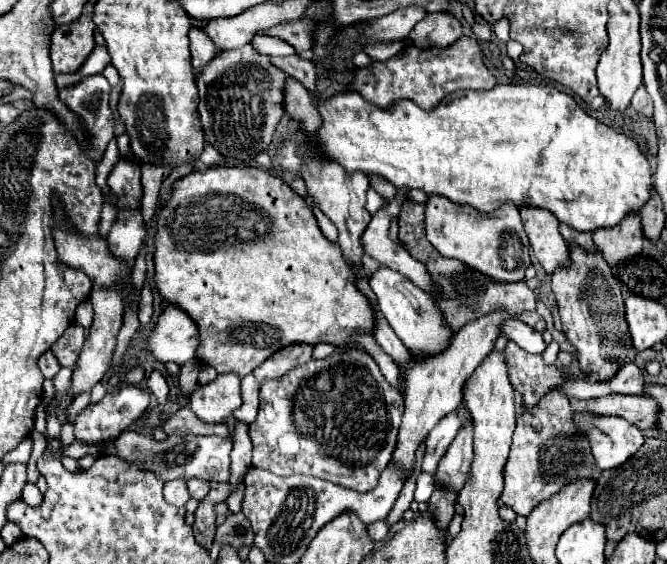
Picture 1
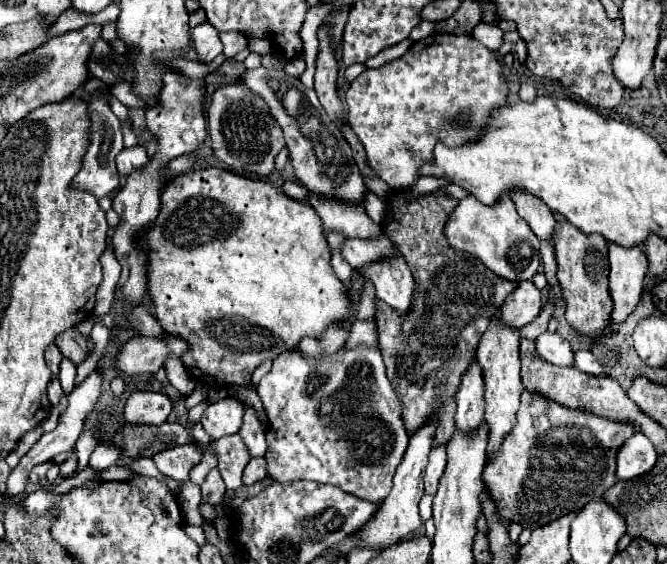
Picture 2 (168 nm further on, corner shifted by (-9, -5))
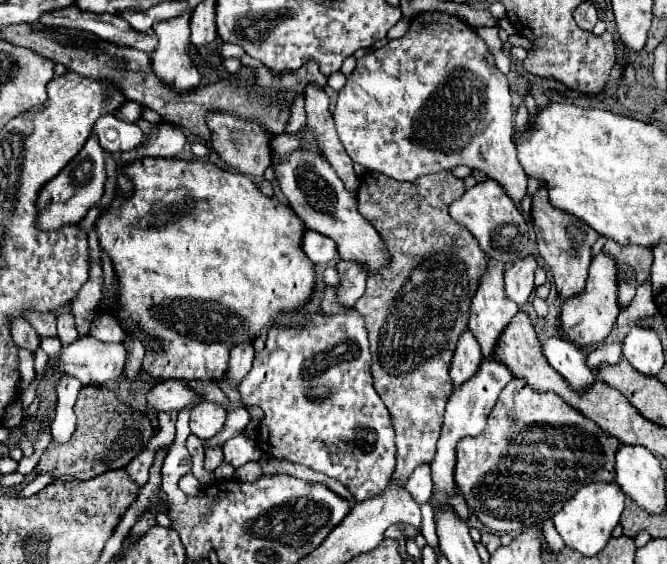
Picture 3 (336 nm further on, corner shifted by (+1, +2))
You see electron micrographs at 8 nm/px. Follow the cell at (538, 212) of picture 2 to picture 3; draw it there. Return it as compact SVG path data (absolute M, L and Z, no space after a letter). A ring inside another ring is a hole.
M423 12L411 20L411 28L405 36L357 60L357 68L347 76L347 84L339 92L333 118L351 160L371 172L413 182L419 176L465 164L497 180L517 206L527 196L529 180L517 160L513 144L513 106L507 78L495 66L485 42L455 16Z

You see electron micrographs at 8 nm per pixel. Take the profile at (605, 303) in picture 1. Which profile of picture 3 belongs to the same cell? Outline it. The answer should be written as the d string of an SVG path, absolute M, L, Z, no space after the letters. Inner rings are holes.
M539 188L537 194L533 196L531 216L533 216L535 234L537 234L537 248L553 276L557 296L563 300L569 300L569 298L581 294L585 290L587 270L591 264L591 248L597 242L599 234L593 228L589 228L587 224L581 224L581 220L577 220L575 216L565 216L565 212L557 212L557 208L553 208L549 204L545 188Z

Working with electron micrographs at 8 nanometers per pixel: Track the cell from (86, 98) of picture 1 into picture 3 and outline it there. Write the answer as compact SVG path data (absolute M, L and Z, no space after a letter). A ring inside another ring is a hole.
M91 134L81 148L81 152L53 178L49 184L43 186L37 206L41 210L39 224L41 228L61 228L61 224L69 222L81 222L87 214L87 210L95 204L99 204L103 196L103 186L105 186L107 174L105 174L105 150L99 146L99 140L95 134Z

